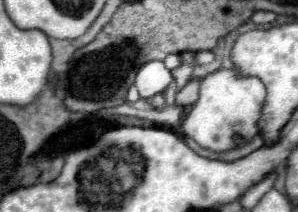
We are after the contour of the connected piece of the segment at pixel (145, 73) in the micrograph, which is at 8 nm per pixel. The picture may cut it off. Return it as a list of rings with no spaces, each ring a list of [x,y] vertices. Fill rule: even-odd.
[[[154,60],[154,62],[144,64],[144,66],[138,70],[138,76],[136,76],[134,86],[138,88],[140,98],[152,98],[152,96],[156,96],[156,94],[162,94],[172,80],[174,80],[174,78],[172,78],[170,70],[168,70],[162,62]]]

